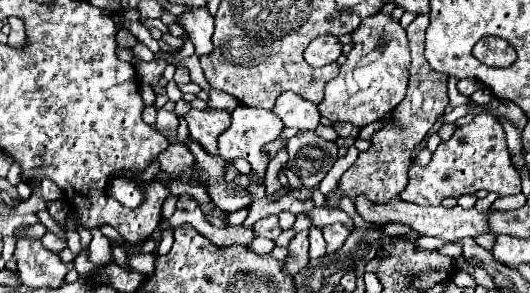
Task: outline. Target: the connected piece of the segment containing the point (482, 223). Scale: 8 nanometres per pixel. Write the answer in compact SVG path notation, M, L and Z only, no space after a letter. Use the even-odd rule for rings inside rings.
M356 197L354 201L356 205L356 211L358 215L364 219L364 221L370 221L370 223L408 223L414 231L418 231L420 235L432 235L432 237L440 237L444 241L456 241L456 239L464 239L464 237L478 237L478 235L484 235L484 233L490 233L490 213L492 209L488 209L486 213L478 213L478 209L462 209L462 207L454 207L454 209L446 209L442 205L414 205L414 203L406 203L398 197L394 197L392 201L386 201L386 203L372 203L368 201L366 197Z

